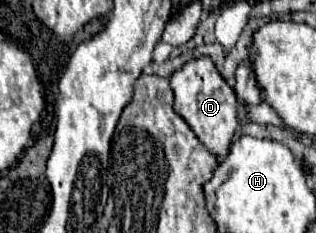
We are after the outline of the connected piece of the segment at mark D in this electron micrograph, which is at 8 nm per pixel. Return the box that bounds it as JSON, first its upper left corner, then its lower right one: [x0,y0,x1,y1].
[170,57,238,159]

